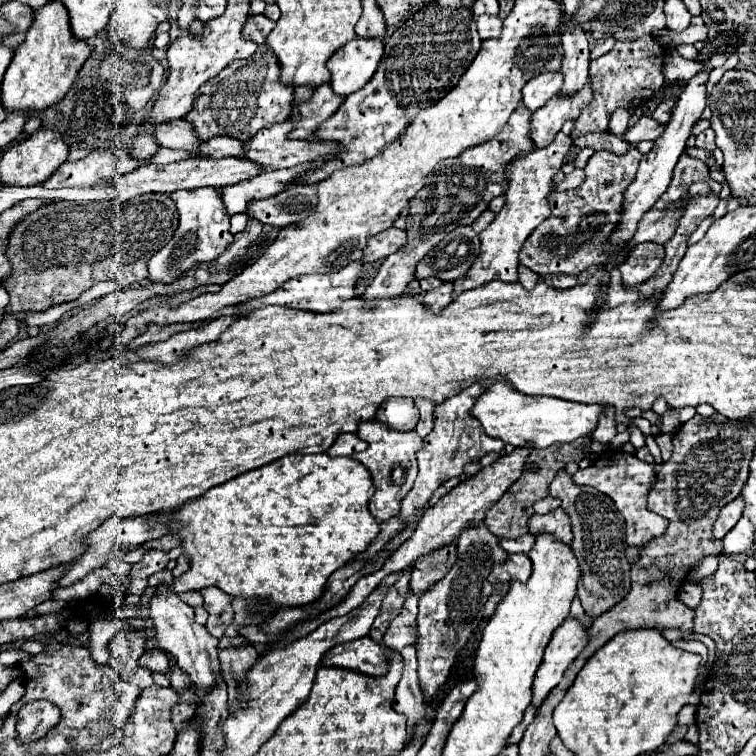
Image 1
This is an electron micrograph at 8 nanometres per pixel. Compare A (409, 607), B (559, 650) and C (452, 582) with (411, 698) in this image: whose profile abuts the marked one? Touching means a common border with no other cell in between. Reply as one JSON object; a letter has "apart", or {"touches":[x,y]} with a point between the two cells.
{"A":{"touches":[408,644]},"B":"apart","C":{"touches":[417,674]}}

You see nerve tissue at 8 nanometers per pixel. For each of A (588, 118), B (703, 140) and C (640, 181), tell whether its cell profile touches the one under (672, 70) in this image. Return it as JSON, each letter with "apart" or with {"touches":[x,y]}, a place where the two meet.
{"A":{"touches":[662,68]},"B":"apart","C":{"touches":[695,73]}}

